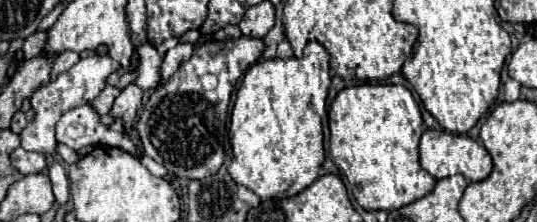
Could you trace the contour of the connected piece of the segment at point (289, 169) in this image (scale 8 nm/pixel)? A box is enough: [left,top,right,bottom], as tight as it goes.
[227,42,330,200]

